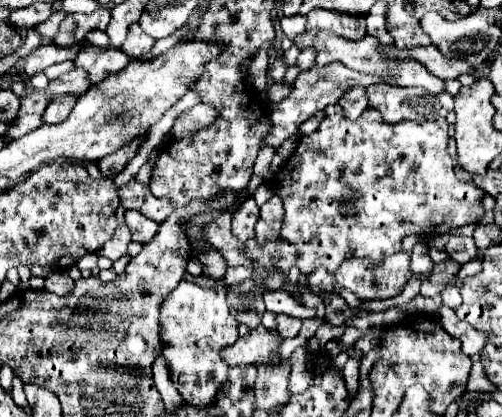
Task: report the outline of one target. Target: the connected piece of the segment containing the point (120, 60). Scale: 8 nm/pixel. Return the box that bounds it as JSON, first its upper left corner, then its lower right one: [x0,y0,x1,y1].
[74,47,130,83]

